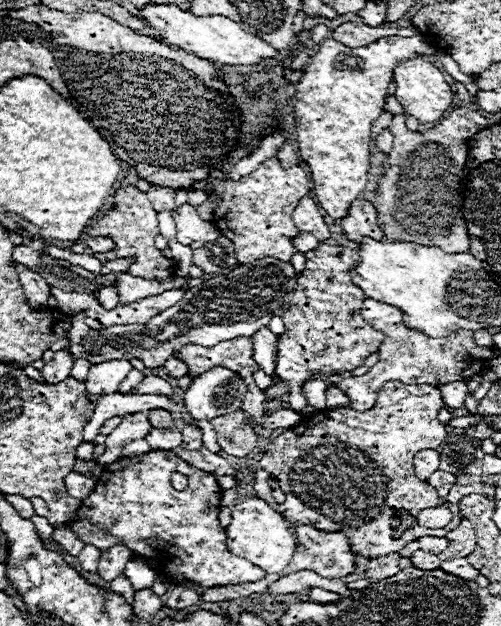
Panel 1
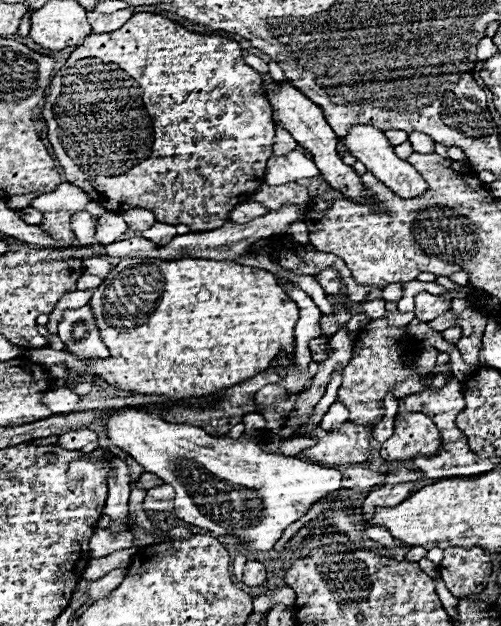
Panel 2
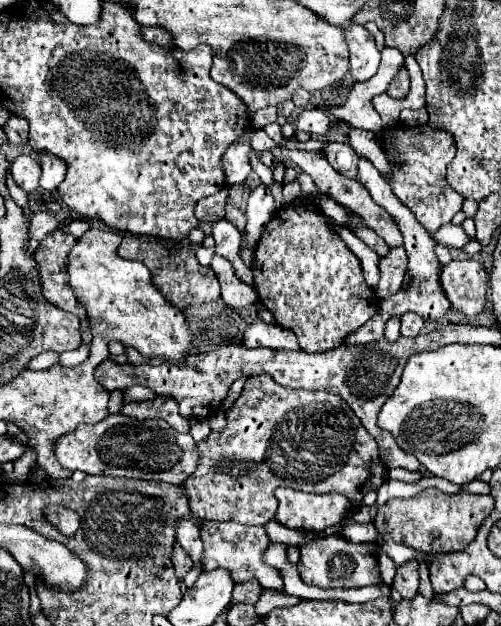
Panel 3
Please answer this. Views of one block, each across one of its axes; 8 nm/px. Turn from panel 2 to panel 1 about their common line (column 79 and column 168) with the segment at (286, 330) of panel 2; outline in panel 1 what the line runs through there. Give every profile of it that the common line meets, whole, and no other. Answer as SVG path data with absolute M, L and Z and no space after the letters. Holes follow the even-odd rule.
M171 356L166 360L164 368L166 368L166 370L168 370L168 374L170 374L170 376L174 376L174 378L180 378L180 376L184 376L184 374L188 372L188 368L186 368L184 364L180 364L174 356Z

